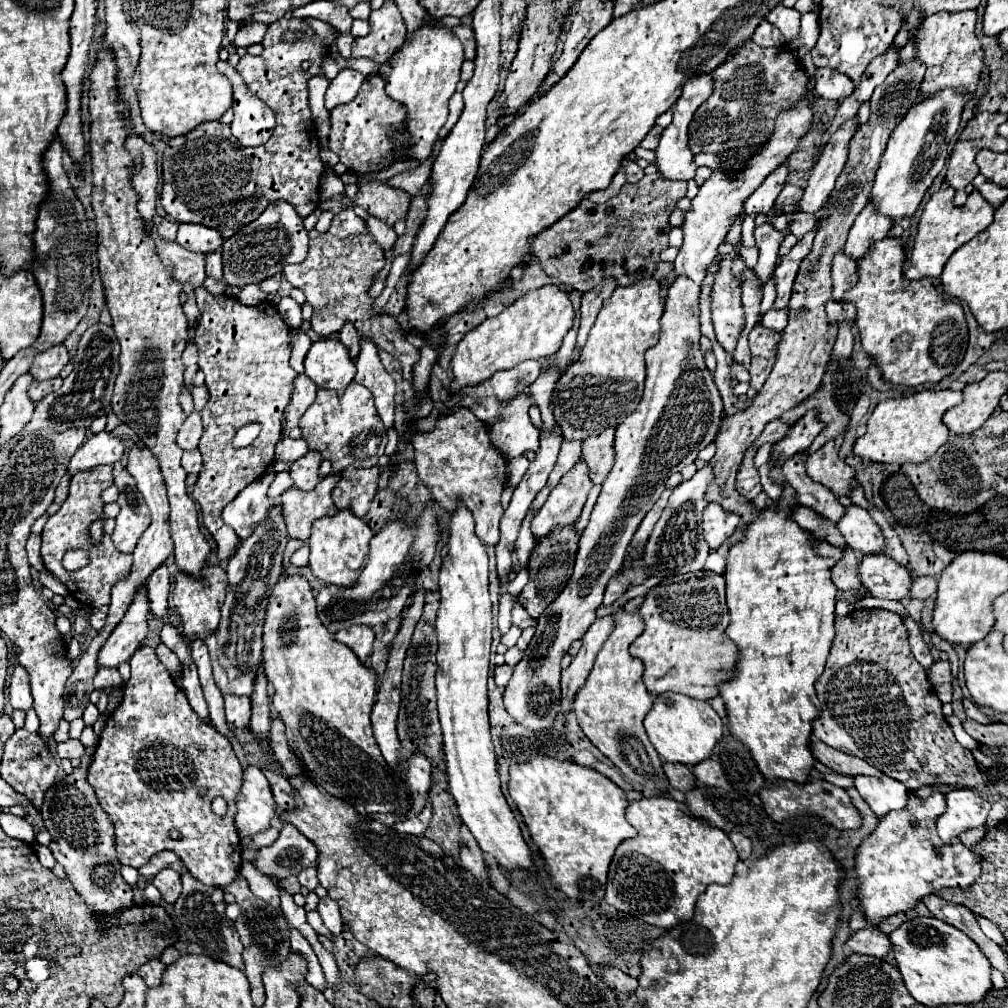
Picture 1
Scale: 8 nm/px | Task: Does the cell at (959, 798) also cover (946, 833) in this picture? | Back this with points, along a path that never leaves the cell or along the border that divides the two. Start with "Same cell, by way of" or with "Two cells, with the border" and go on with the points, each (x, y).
Same cell, by way of (951, 815)

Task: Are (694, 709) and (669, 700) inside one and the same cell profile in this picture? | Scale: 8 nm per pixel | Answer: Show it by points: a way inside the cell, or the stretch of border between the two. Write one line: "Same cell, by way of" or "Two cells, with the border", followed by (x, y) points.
Same cell, by way of (682, 701)

